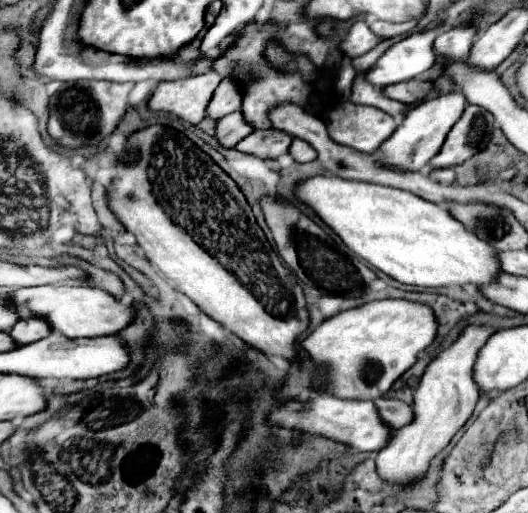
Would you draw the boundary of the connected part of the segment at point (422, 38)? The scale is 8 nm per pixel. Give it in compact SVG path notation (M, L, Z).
M446 20L434 26L432 30L408 36L400 42L396 42L392 48L380 56L380 60L366 72L366 80L372 84L378 84L380 88L414 80L428 72L434 66L434 52L432 44L436 36L444 30Z

